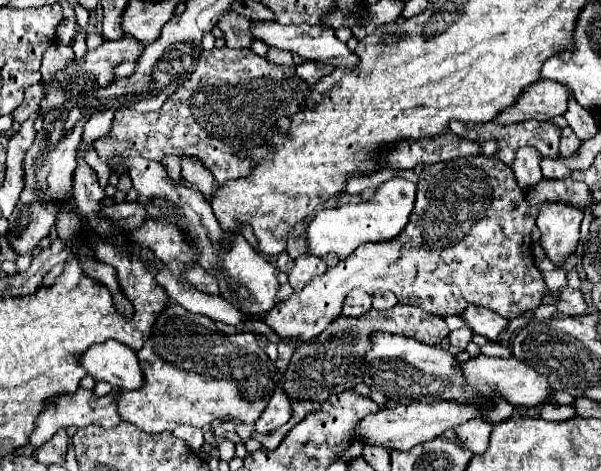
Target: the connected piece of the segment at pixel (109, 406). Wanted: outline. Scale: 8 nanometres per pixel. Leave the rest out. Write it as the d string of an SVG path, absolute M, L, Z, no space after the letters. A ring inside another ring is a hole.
M77 388L77 392L73 394L57 394L49 400L45 400L45 406L41 410L41 414L37 416L37 422L35 422L35 430L31 434L31 446L33 448L39 448L41 444L45 444L49 438L53 438L53 434L57 430L67 430L71 426L75 428L87 428L91 424L97 424L101 428L113 428L121 422L119 414L117 414L117 408L115 408L115 394L107 394L107 396L93 396L91 390L85 390L85 388Z

